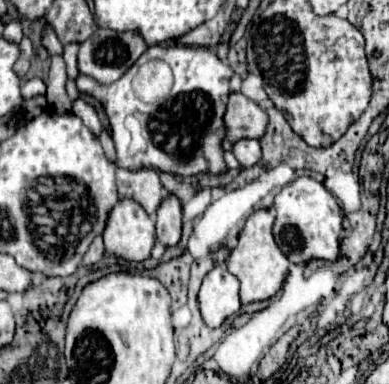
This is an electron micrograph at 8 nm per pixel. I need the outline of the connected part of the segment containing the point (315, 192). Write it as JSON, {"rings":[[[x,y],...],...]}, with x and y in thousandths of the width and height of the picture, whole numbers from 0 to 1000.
{"rings":[[[774,458],[738,479],[707,510],[707,583],[702,615],[717,646],[748,682],[794,682],[799,672],[861,677],[871,661],[871,599],[882,578],[882,552],[861,510],[835,495],[835,484],[794,458]]]}

